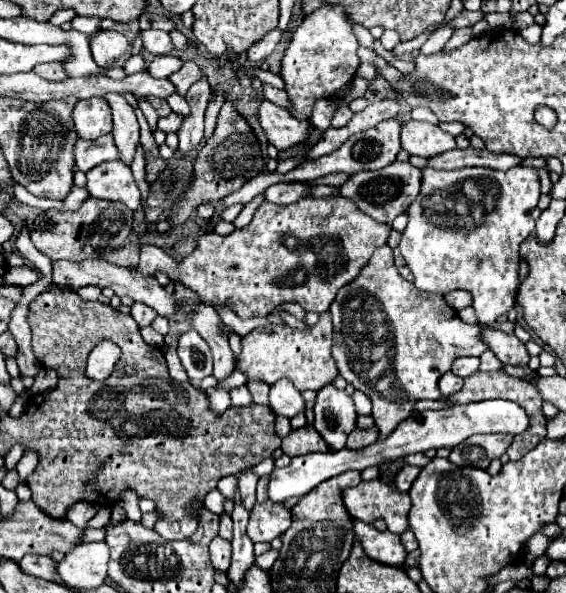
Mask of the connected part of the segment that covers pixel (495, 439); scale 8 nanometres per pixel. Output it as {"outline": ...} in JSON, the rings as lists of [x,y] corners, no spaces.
{"outline":[[[509,433],[473,435],[473,437],[467,437],[461,445],[453,447],[449,461],[457,465],[471,465],[471,467],[487,469],[493,459],[499,459],[507,451],[511,441],[513,441],[513,435]]]}

